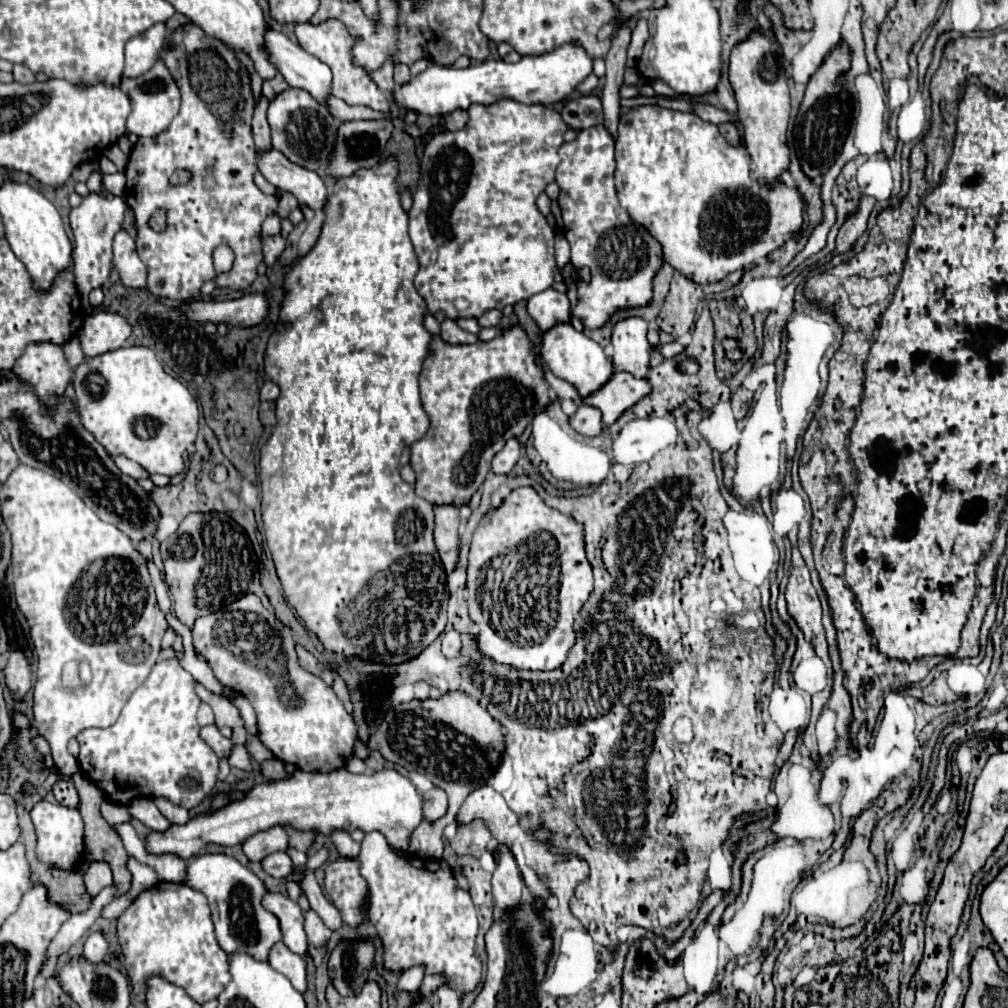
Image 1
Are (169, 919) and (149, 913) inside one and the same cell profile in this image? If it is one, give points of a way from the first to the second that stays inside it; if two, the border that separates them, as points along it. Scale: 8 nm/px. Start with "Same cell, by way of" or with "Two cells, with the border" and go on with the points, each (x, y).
Same cell, by way of (158, 922)

